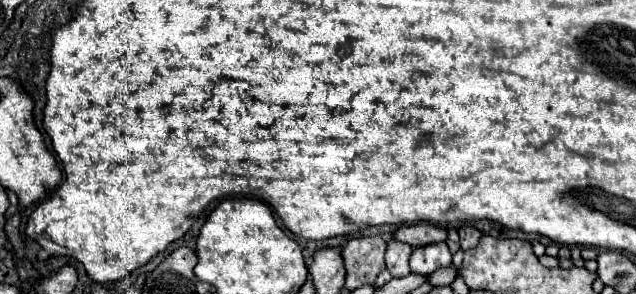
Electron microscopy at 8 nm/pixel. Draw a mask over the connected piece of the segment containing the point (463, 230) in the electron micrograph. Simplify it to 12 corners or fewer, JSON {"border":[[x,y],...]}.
{"border":[[461,226],[461,250],[475,248],[481,232],[473,226]]}

